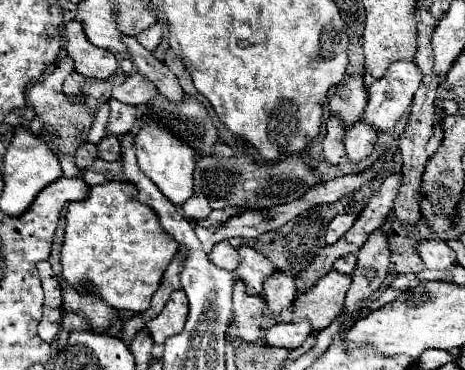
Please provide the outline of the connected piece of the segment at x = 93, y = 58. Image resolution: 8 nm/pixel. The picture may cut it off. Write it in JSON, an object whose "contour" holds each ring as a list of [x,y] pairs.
{"contour":[[[72,20],[64,24],[62,34],[66,38],[66,52],[70,58],[74,58],[74,70],[78,74],[92,78],[108,78],[116,72],[118,62],[114,54],[90,44],[84,36],[80,22]]]}

